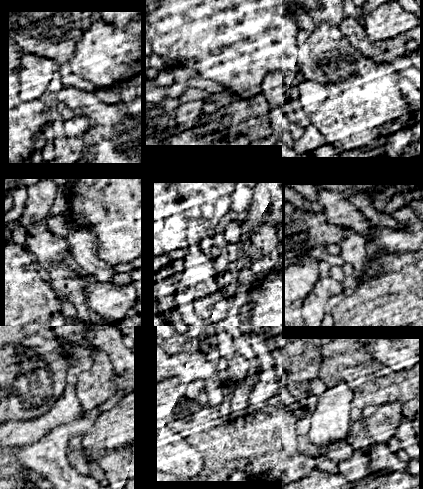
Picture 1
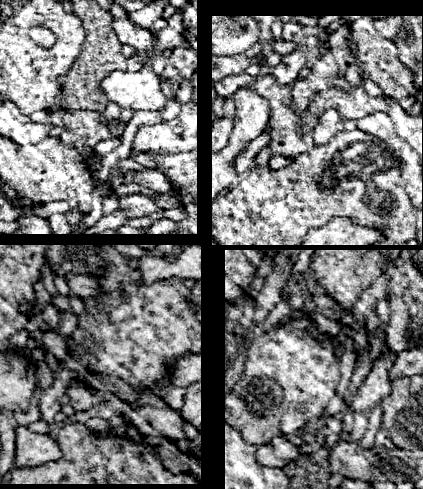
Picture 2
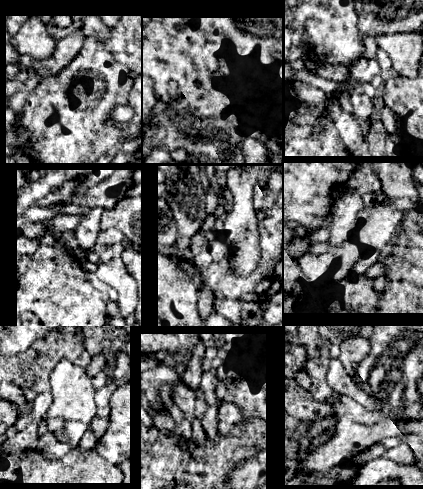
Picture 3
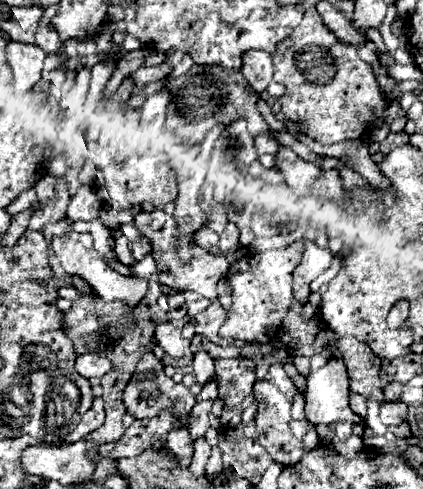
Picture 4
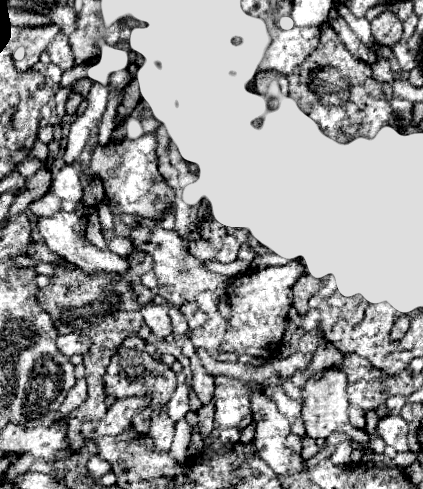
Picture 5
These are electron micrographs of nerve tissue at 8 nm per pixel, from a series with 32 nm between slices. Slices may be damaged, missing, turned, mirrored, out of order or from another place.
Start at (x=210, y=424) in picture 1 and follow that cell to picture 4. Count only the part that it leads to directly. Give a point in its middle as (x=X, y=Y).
(x=235, y=452)

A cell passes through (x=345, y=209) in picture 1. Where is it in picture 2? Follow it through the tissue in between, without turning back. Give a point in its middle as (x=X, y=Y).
(x=377, y=385)

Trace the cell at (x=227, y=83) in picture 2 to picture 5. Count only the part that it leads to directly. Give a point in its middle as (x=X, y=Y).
(x=122, y=247)

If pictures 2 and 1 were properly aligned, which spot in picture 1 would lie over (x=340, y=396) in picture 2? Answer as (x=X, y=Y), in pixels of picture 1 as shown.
(x=324, y=144)

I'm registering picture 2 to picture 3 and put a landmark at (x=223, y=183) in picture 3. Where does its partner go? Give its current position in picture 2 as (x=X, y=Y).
(x=150, y=251)

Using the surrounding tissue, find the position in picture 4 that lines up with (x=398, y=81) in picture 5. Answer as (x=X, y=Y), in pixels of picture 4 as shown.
(x=382, y=59)

